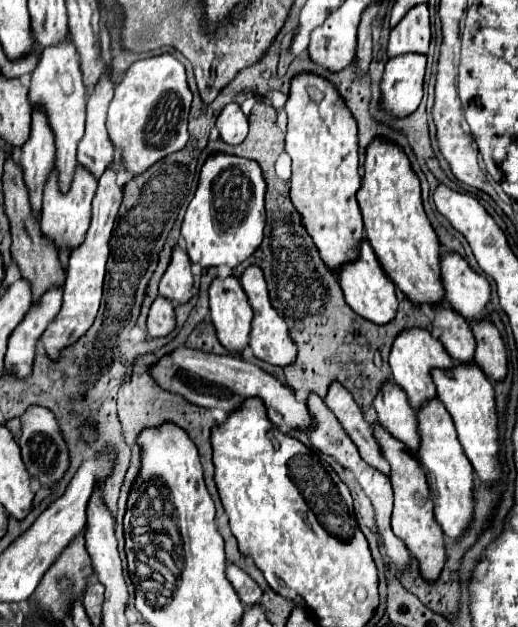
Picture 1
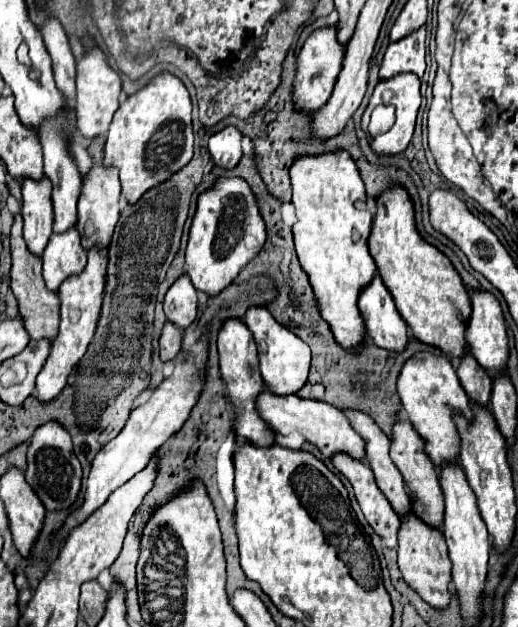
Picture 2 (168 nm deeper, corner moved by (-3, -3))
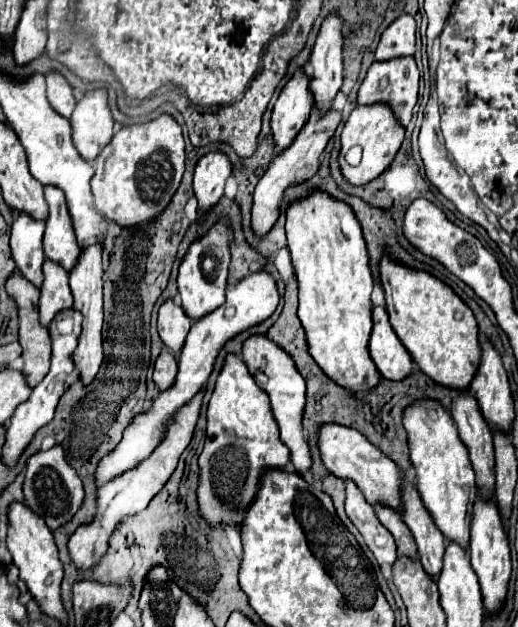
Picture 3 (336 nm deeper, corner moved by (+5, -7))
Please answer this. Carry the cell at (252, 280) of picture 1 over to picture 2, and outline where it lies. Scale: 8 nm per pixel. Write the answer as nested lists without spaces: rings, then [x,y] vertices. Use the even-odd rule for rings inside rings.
[[[250,306],[244,316],[246,326],[252,330],[252,336],[258,346],[264,346],[260,350],[260,372],[266,382],[266,386],[274,394],[296,394],[306,378],[310,368],[310,348],[284,324],[278,324],[266,306]]]

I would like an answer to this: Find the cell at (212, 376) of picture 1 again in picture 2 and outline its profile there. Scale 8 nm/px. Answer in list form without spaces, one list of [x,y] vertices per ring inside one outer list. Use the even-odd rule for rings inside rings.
[[[264,388],[256,396],[256,412],[260,412],[260,418],[272,430],[276,430],[284,436],[292,434],[292,432],[300,432],[302,436],[306,436],[308,442],[318,446],[326,458],[332,458],[334,452],[346,452],[352,458],[364,460],[364,440],[354,432],[354,428],[350,426],[350,422],[342,414],[342,410],[338,410],[330,404],[322,404],[320,400],[302,400],[296,394],[278,396],[278,394],[268,392],[268,390],[270,388]]]

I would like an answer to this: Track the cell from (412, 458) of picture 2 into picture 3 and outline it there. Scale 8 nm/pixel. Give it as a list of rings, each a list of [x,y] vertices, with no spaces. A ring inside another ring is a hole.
[[[406,478],[402,488],[402,500],[404,500],[402,520],[406,522],[418,544],[418,558],[422,562],[422,568],[426,570],[428,576],[438,578],[438,572],[442,570],[442,556],[448,542],[444,540],[442,532],[436,528],[432,516],[426,512],[420,494]]]

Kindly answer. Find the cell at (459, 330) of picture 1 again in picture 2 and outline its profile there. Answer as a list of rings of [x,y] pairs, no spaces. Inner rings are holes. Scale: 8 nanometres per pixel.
[[[464,352],[458,360],[458,378],[462,382],[462,388],[466,390],[470,400],[478,400],[478,404],[488,404],[490,402],[490,390],[492,390],[492,380],[488,372],[474,360],[470,352]]]

